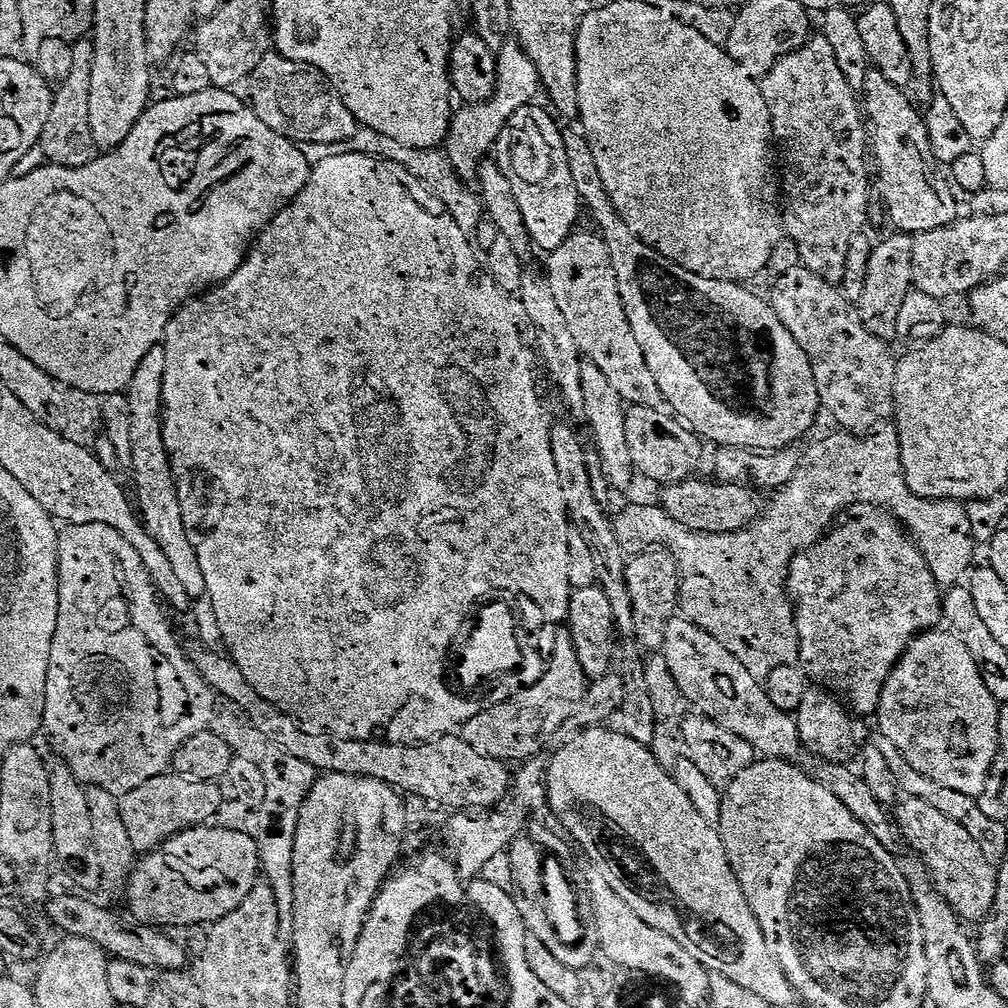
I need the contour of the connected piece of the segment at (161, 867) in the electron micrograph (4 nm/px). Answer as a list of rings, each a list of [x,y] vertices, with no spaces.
[[[213,826],[208,832],[200,832],[197,828],[179,832],[153,852],[139,857],[137,863],[141,868],[139,871],[133,869],[129,873],[133,878],[132,889],[130,895],[126,897],[133,921],[159,930],[171,930],[170,928],[185,930],[200,923],[214,924],[217,920],[226,918],[226,914],[238,910],[238,906],[247,896],[244,892],[200,892],[200,874],[206,874],[204,870],[200,870],[200,866],[204,866],[204,842],[230,842],[230,826]]]

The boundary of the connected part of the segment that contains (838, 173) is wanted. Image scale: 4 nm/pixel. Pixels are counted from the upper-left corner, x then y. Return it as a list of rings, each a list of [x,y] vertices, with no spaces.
[[[795,52],[789,53],[788,64],[784,68],[772,68],[770,76],[772,80],[764,80],[762,87],[772,105],[772,119],[775,127],[788,139],[788,160],[792,163],[792,177],[786,180],[786,236],[789,241],[796,243],[800,251],[799,263],[809,268],[814,274],[826,278],[830,283],[839,285],[840,279],[848,272],[848,255],[852,252],[852,243],[860,236],[860,231],[868,224],[868,207],[872,204],[872,168],[868,165],[868,128],[864,125],[864,116],[860,113],[860,100],[856,97],[857,89],[848,80],[846,71],[840,65],[838,58],[832,60],[835,52],[804,52],[804,56],[798,56]]]

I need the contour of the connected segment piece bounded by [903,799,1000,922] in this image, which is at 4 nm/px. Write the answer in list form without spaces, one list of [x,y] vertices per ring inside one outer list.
[[[909,799],[903,807],[918,826],[919,847],[924,848],[923,859],[926,861],[927,871],[936,887],[948,899],[949,906],[961,921],[983,920],[986,914],[990,914],[990,906],[994,906],[994,898],[998,894],[1000,874],[997,865],[990,858],[981,855],[979,842],[972,837],[970,830],[954,822],[954,818],[944,816],[942,810],[934,810],[934,806],[921,804],[914,799]]]

